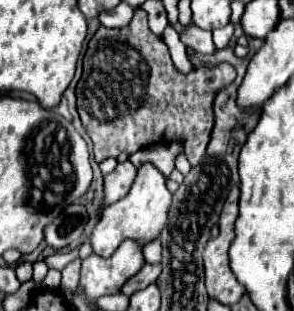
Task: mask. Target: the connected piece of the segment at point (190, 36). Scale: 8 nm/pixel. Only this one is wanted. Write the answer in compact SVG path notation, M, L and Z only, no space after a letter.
M191 26L187 28L183 34L181 34L181 42L187 46L187 48L193 48L201 54L213 54L217 48L211 40L211 32L205 32L205 30L199 30L197 26Z

